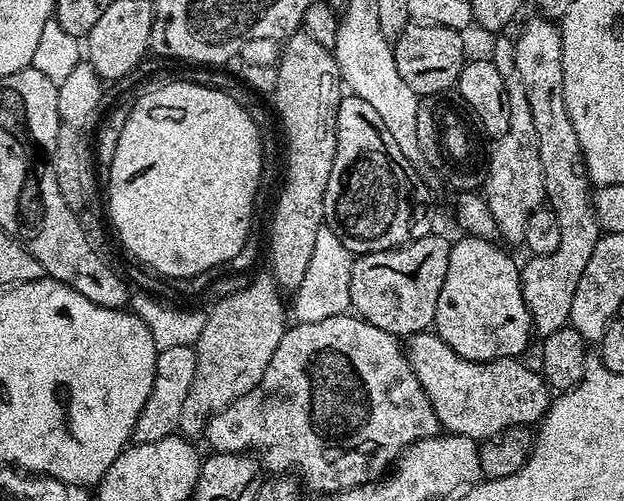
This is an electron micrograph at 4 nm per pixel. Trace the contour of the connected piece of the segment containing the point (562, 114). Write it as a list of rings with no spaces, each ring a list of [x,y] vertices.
[[[536,16],[524,24],[519,38],[514,39],[517,76],[521,76],[523,81],[523,91],[539,145],[541,172],[545,176],[545,202],[553,211],[557,228],[560,229],[557,249],[551,254],[528,257],[528,262],[522,263],[519,271],[523,299],[531,313],[534,333],[539,336],[557,332],[570,323],[577,280],[581,280],[581,272],[585,272],[585,264],[589,264],[589,256],[593,256],[593,248],[601,237],[599,222],[591,207],[593,186],[585,173],[583,153],[565,108],[559,31],[560,27],[552,19]]]

